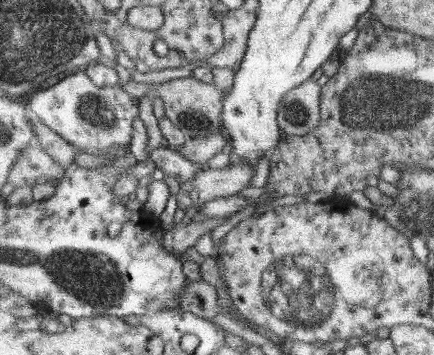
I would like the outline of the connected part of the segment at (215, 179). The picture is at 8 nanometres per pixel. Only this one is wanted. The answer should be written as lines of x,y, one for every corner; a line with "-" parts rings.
234,160
224,169
206,167
192,180
182,182
176,195
180,207
185,205
190,212
216,198
236,196
254,177
254,166

